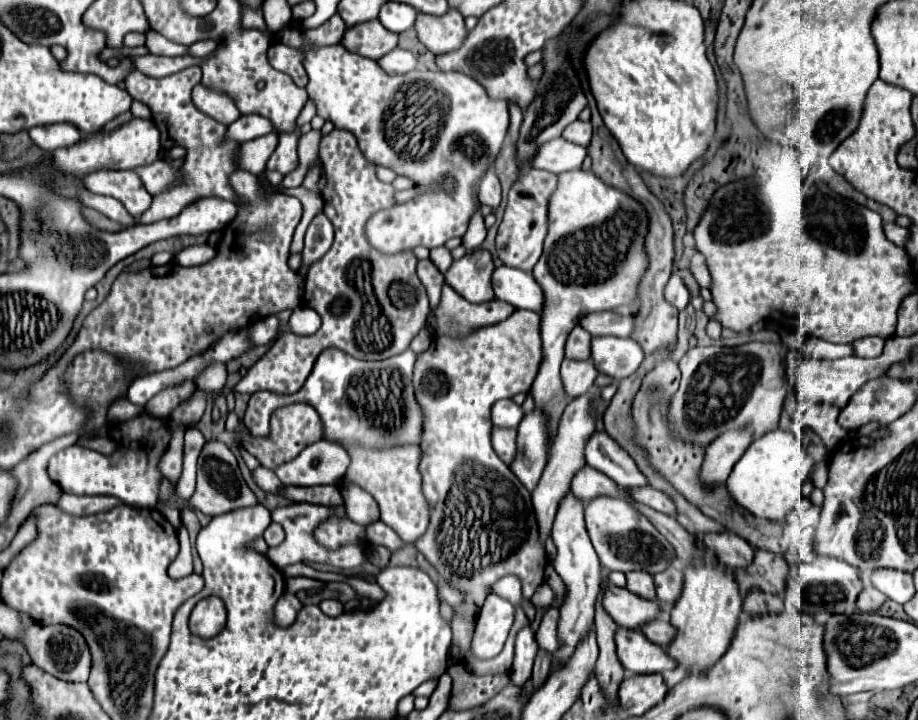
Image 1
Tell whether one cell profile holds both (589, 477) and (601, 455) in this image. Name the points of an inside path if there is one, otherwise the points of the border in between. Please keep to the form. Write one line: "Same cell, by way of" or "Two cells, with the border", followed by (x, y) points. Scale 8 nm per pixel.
Two cells, with the border (586, 464), (589, 464), (592, 468), (596, 468), (596, 470), (599, 470), (600, 472), (606, 474), (606, 476), (609, 476), (620, 488)

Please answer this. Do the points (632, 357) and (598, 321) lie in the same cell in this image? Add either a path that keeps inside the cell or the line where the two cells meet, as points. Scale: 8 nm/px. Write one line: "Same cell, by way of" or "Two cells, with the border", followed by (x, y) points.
Two cells, with the border (593, 337), (630, 337)

